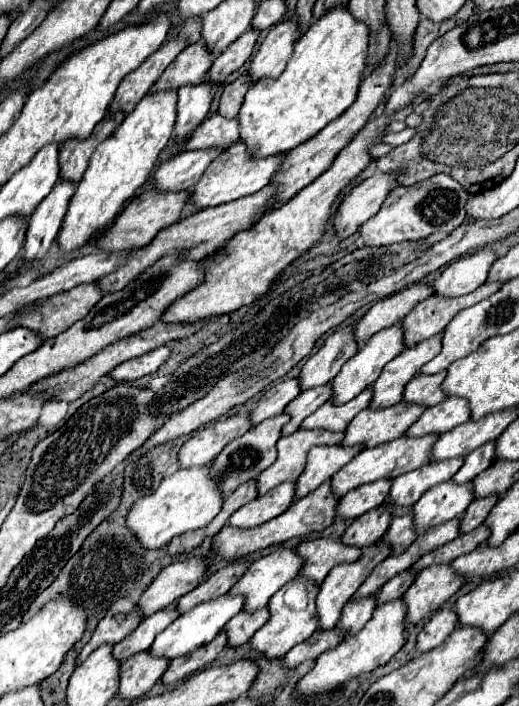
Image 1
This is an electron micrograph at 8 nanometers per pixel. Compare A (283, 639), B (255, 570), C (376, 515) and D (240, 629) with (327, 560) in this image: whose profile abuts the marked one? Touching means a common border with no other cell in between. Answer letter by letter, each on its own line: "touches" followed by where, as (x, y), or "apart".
A: touches (309, 579)
B: touches (300, 558)
C: touches (350, 545)
D: apart

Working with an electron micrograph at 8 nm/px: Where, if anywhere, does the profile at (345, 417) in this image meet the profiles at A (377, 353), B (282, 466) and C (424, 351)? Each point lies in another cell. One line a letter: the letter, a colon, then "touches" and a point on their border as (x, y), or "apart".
A: touches (350, 399)
B: touches (322, 428)
C: touches (371, 396)

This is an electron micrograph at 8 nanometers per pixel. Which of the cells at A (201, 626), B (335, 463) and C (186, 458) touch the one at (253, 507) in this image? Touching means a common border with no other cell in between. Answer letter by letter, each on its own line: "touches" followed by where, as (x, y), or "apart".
A: apart
B: touches (295, 489)
C: apart

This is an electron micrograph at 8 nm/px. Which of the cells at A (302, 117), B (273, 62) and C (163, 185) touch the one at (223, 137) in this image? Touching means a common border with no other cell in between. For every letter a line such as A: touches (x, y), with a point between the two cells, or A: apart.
A: touches (239, 128)
B: apart
C: touches (201, 149)

